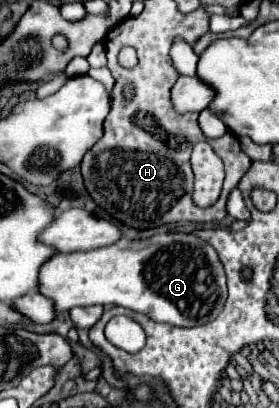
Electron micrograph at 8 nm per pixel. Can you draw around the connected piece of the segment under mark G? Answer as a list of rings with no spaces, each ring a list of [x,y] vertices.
[[[166,232],[136,242],[122,238],[108,248],[88,252],[54,254],[40,268],[38,292],[54,302],[56,312],[68,312],[74,306],[94,306],[94,304],[124,306],[156,322],[172,326],[200,326],[212,322],[220,314],[226,302],[226,276],[212,246],[206,246],[206,242],[198,242],[198,238],[184,232]]]

